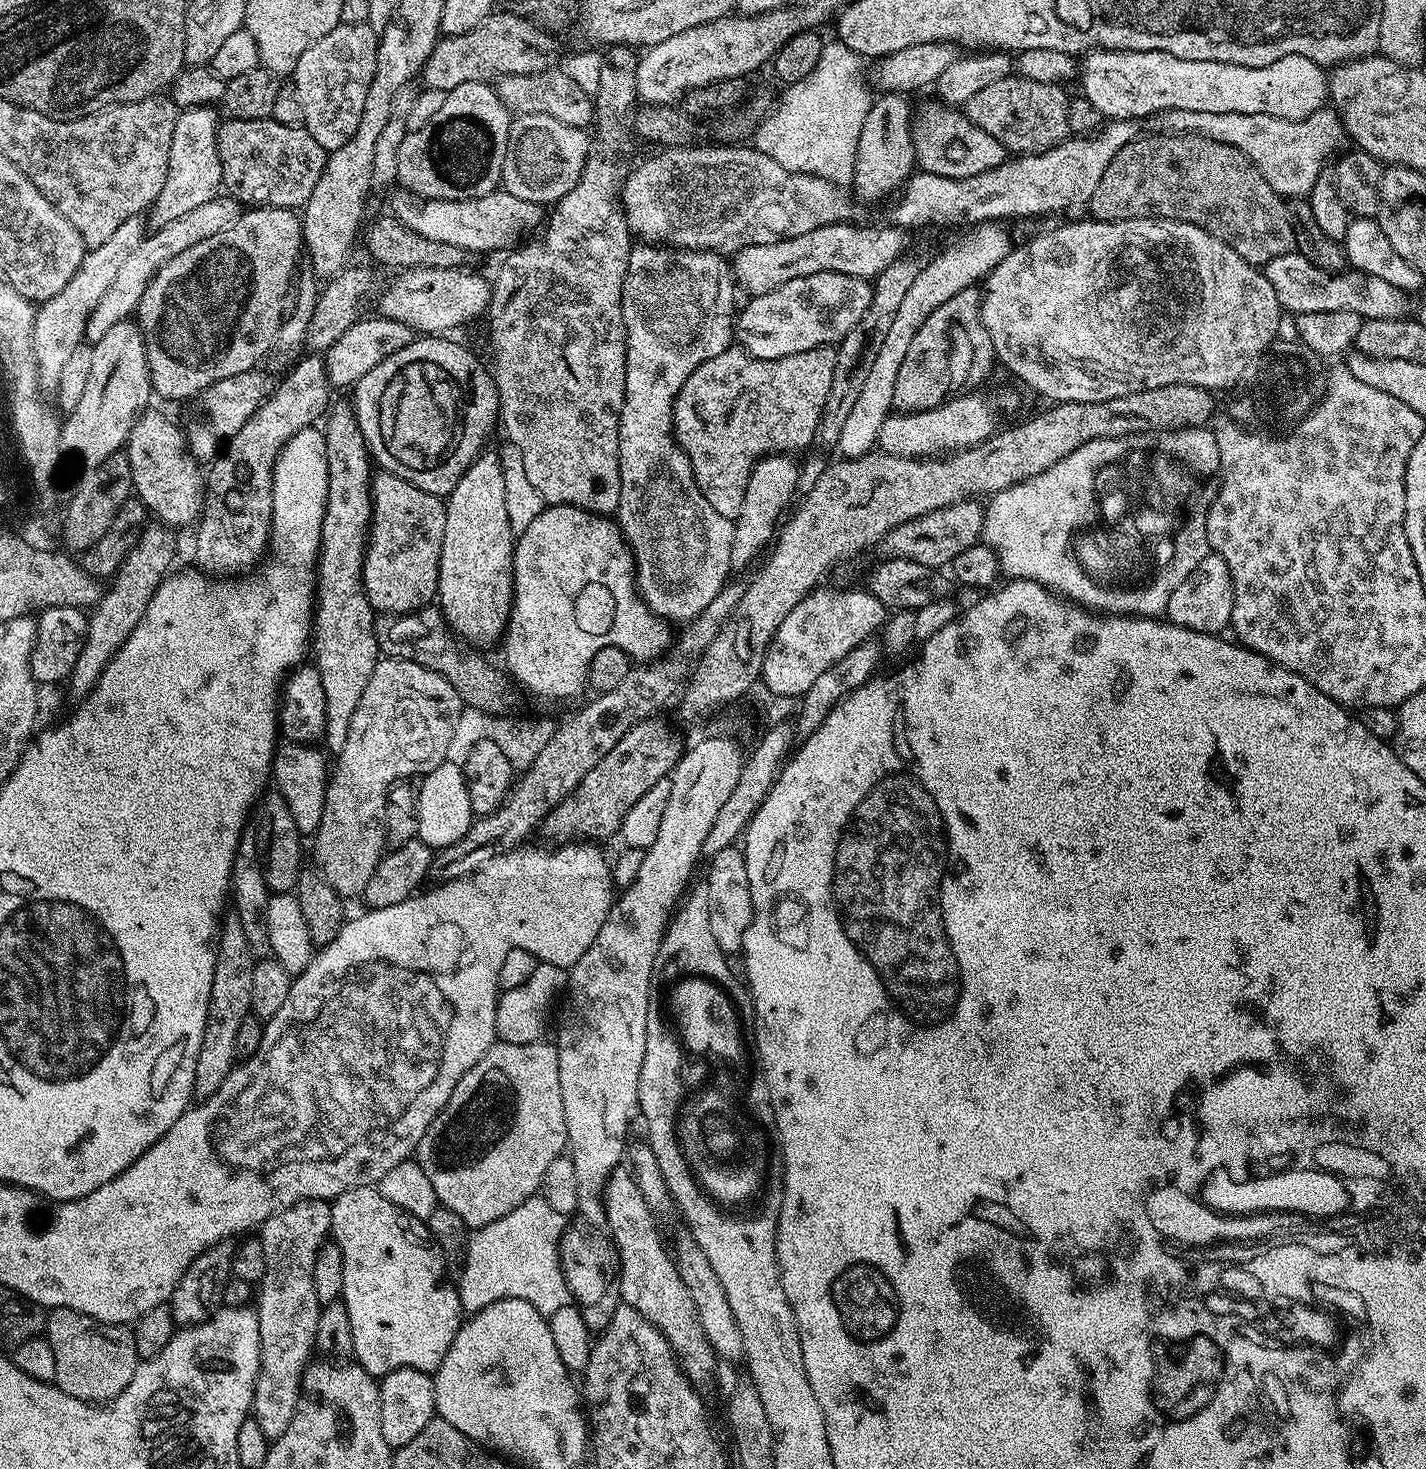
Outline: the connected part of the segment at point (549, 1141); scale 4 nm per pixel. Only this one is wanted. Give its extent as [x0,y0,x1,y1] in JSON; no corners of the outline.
[414,1042,568,1230]

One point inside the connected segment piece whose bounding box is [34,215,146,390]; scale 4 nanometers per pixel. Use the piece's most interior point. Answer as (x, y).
(61, 323)

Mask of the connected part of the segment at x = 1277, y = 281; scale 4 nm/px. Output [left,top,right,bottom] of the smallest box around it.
[1262,250,1406,320]

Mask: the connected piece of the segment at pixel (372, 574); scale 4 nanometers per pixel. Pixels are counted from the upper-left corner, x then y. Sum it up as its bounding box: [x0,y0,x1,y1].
[364,470,446,616]

